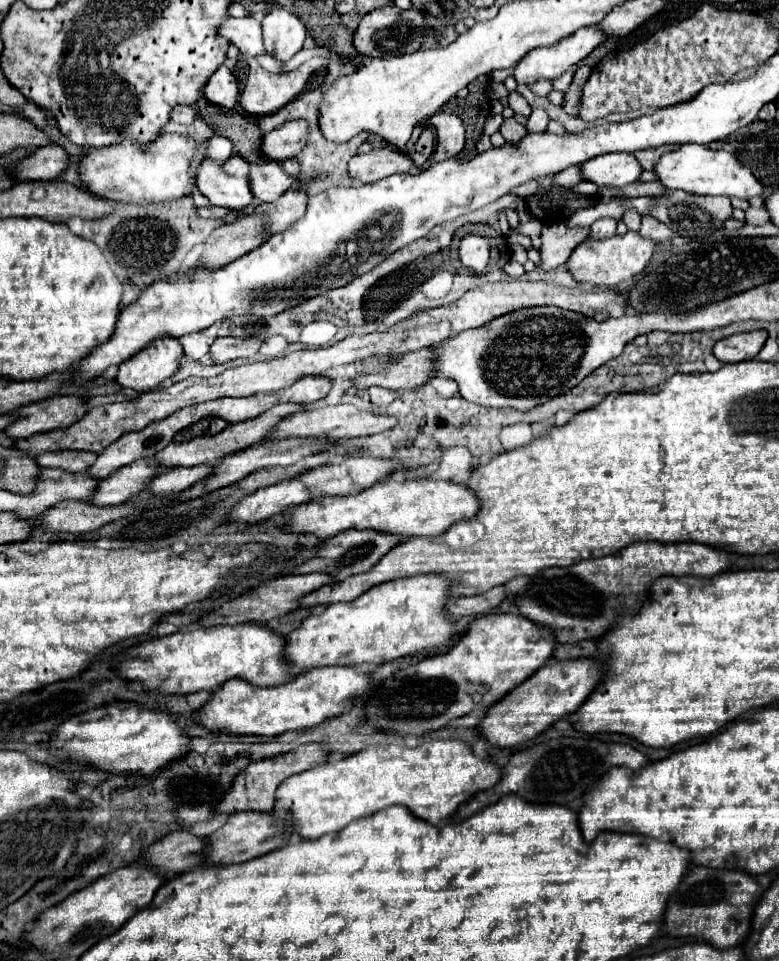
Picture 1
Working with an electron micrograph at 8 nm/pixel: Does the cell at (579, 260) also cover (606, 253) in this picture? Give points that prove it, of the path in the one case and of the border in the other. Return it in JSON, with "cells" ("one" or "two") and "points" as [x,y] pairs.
{"cells":"one","points":[[605,257]]}

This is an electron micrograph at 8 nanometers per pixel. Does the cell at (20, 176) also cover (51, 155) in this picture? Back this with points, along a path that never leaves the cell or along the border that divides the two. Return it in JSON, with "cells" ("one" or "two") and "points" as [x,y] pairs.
{"cells":"one","points":[[39,157]]}

